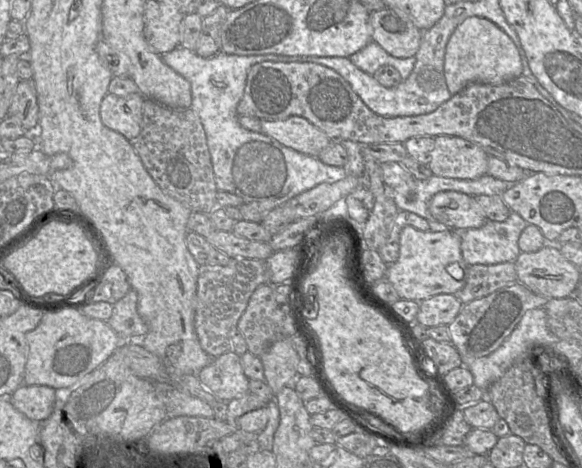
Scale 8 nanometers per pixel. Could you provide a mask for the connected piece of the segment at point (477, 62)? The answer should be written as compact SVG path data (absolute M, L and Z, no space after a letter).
M472 16L459 24L451 34L445 51L444 76L454 95L470 83L501 84L522 75L522 62L513 41L492 21Z

